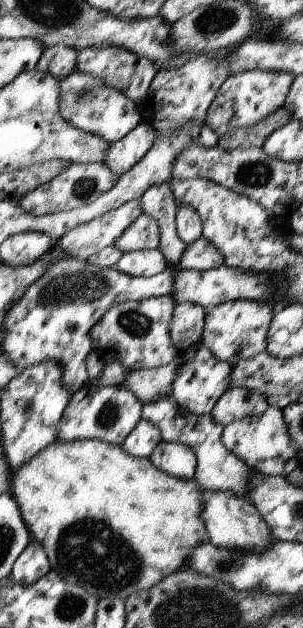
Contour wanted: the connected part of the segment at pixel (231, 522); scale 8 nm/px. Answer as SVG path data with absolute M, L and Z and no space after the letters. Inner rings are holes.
M203 491L203 500L206 503L202 512L202 519L206 523L207 540L216 547L223 549L240 549L241 551L266 551L268 543L277 540L272 536L272 530L259 514L258 507L249 500L232 495L231 493Z

